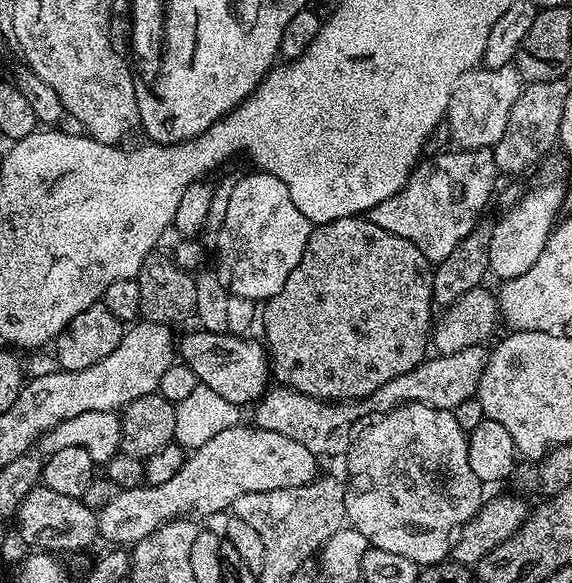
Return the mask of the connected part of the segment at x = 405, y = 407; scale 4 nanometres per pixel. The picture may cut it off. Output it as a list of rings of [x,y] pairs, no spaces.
[[[403,404],[367,428],[346,454],[348,480],[344,490],[347,523],[368,539],[371,547],[402,554],[421,566],[449,559],[454,533],[484,505],[485,485],[470,470],[468,438],[451,410],[429,404]]]

